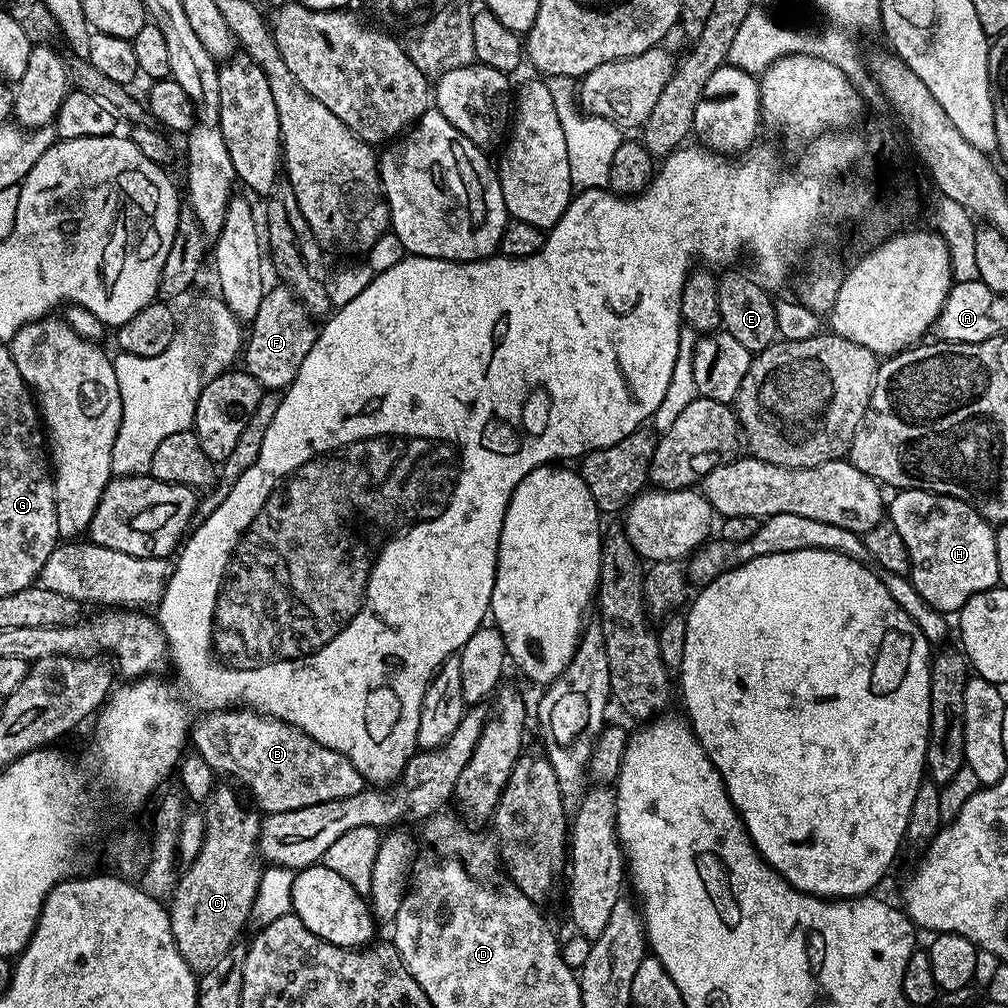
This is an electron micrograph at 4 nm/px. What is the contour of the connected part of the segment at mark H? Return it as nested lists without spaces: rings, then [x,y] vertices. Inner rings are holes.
[[[906,488],[895,493],[896,496],[891,497],[890,503],[886,508],[887,519],[891,520],[894,526],[898,526],[898,534],[902,534],[902,542],[906,542],[906,550],[910,556],[912,563],[910,569],[910,579],[912,585],[918,590],[918,594],[924,599],[934,610],[945,614],[959,613],[962,606],[966,606],[966,602],[970,602],[970,598],[974,598],[974,594],[982,594],[986,590],[997,587],[1000,579],[998,578],[998,554],[994,550],[994,542],[996,541],[996,528],[989,524],[986,518],[982,518],[982,514],[978,514],[966,502],[962,502],[953,496],[943,496],[937,492],[927,492],[926,490],[918,490],[917,488]]]

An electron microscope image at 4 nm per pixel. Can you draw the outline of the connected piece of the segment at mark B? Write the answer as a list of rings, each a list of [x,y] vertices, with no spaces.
[[[236,706],[227,710],[208,710],[201,716],[204,717],[197,722],[196,729],[194,724],[190,732],[191,743],[192,740],[196,743],[195,751],[221,777],[237,776],[256,799],[255,807],[261,813],[302,810],[302,806],[318,806],[318,802],[350,798],[350,794],[358,794],[366,787],[366,777],[355,768],[350,758],[338,750],[330,750],[327,744],[314,742],[303,728],[296,728],[286,720],[273,720],[271,715],[241,710]]]

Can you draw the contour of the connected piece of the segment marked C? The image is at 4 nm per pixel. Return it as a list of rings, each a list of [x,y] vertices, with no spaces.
[[[214,787],[202,812],[204,841],[192,865],[185,872],[183,869],[177,879],[168,908],[171,933],[178,952],[197,974],[210,970],[218,959],[224,957],[239,941],[243,928],[250,924],[262,871],[258,847],[261,817],[255,811],[244,812],[234,789]]]

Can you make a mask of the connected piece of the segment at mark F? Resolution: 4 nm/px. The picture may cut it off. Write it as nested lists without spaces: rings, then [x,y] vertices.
[[[287,286],[269,287],[262,298],[262,306],[258,306],[258,314],[250,321],[252,333],[247,333],[246,343],[242,348],[242,368],[259,382],[260,387],[267,389],[287,389],[289,384],[296,382],[296,375],[306,362],[306,354],[312,352],[312,347],[318,335],[317,329],[312,329],[313,317],[304,309],[304,303],[293,294]]]

